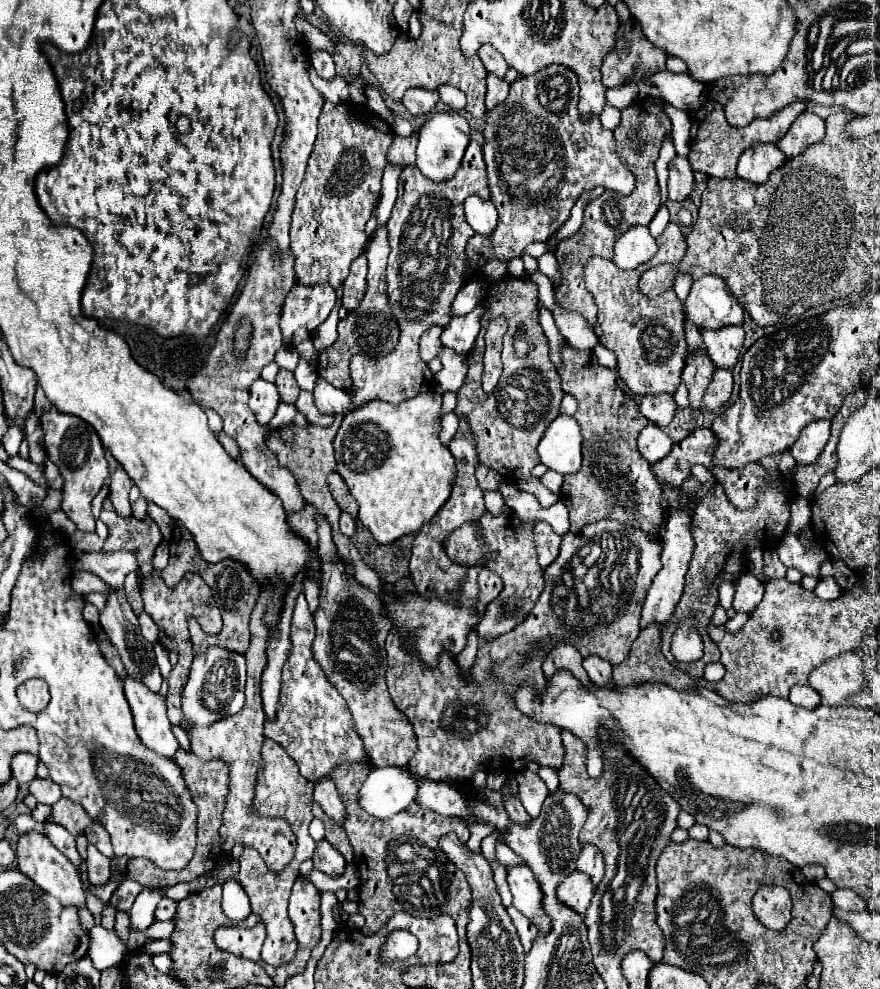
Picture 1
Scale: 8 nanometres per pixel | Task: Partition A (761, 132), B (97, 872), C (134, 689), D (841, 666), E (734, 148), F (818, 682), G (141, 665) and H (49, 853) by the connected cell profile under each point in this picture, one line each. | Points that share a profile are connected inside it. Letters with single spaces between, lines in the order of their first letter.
A E
B
C
D F
G
H

